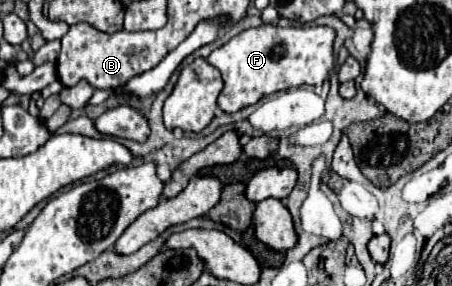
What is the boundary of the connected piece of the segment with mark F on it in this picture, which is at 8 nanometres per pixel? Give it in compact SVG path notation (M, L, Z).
M261 25L243 31L207 57L207 61L221 71L225 81L217 105L225 113L235 113L247 105L255 105L265 95L289 87L321 85L335 65L333 41L335 31L331 27Z

